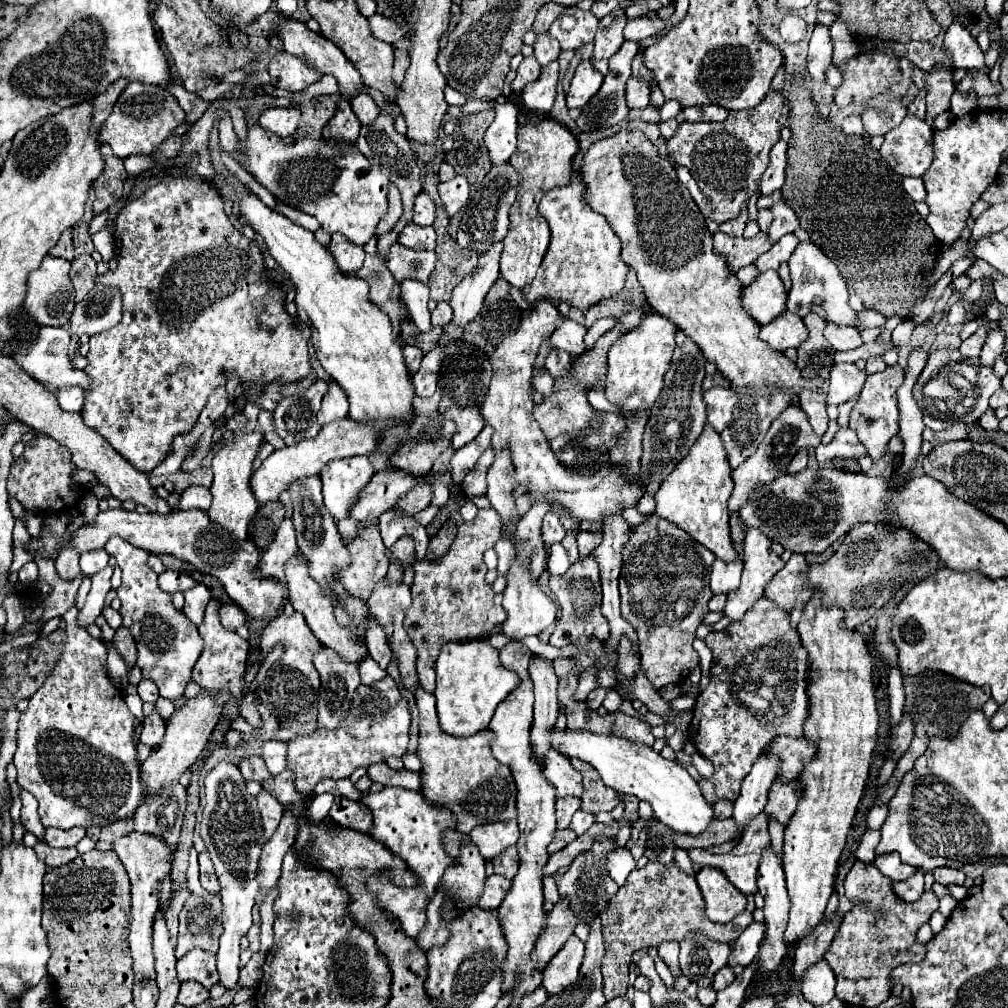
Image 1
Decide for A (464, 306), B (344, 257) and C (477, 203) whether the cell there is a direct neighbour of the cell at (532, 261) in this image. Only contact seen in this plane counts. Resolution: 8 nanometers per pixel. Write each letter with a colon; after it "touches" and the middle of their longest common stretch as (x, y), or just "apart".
A: touches (499, 259)
B: apart
C: touches (515, 198)

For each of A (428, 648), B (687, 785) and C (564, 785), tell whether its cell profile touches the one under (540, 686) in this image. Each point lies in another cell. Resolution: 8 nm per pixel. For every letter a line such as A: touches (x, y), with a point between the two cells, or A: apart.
A: apart
B: touches (550, 737)
C: touches (545, 757)

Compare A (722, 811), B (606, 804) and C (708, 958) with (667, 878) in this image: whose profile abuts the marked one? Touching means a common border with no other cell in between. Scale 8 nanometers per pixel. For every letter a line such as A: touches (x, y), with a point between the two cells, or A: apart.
A: apart
B: apart
C: touches (706, 938)

